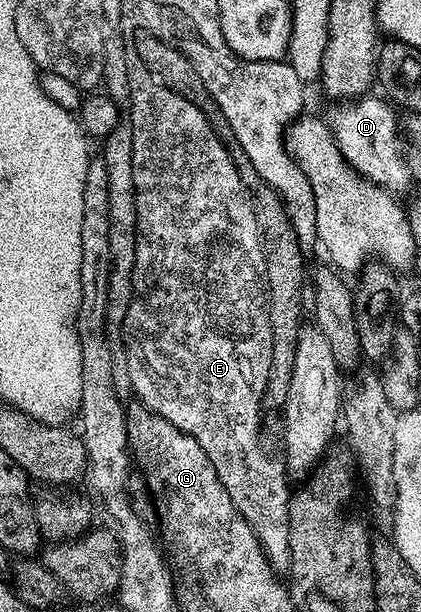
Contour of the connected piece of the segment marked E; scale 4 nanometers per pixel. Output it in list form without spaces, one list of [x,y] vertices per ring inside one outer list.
[[[131,54],[131,57],[130,57],[130,101],[129,101],[129,104],[128,104],[128,110],[130,110],[130,116],[128,116],[128,122],[129,122],[129,124],[130,124],[130,128],[131,128],[131,129],[132,129],[132,177],[133,177],[133,178],[134,178],[134,192],[135,192],[135,193],[137,193],[137,195],[138,195],[138,196],[137,196],[137,197],[136,197],[136,225],[137,225],[137,226],[138,226],[138,236],[137,236],[137,237],[136,237],[136,255],[135,255],[135,257],[134,257],[134,272],[133,272],[133,273],[132,273],[132,285],[133,285],[133,286],[134,286],[134,297],[133,297],[133,299],[131,299],[131,300],[130,300],[130,308],[129,308],[129,309],[128,309],[128,313],[127,313],[127,314],[126,314],[126,320],[125,320],[125,321],[124,321],[124,325],[123,325],[123,326],[122,326],[122,340],[123,340],[123,341],[124,341],[124,345],[125,345],[125,346],[126,346],[126,360],[127,360],[127,361],[128,361],[128,368],[130,368],[130,369],[131,369],[131,381],[132,381],[132,385],[133,385],[133,386],[134,386],[134,390],[133,390],[133,394],[134,394],[134,395],[135,395],[135,396],[136,396],[136,399],[137,399],[137,402],[140,402],[140,403],[143,403],[143,405],[145,405],[145,407],[147,407],[147,408],[148,408],[148,409],[149,409],[149,411],[151,411],[151,412],[152,412],[152,414],[154,414],[154,415],[159,415],[159,416],[160,416],[160,417],[164,417],[164,421],[168,421],[168,422],[169,422],[169,423],[171,423],[171,424],[172,424],[172,425],[176,425],[176,429],[180,429],[180,430],[181,430],[181,431],[183,431],[183,432],[184,432],[184,433],[188,433],[188,434],[189,434],[189,435],[191,435],[191,436],[192,436],[192,438],[193,438],[193,439],[194,439],[194,440],[196,440],[196,441],[197,441],[197,443],[198,443],[198,444],[199,444],[199,445],[200,445],[200,449],[204,449],[204,453],[208,453],[208,461],[212,461],[212,465],[213,465],[213,466],[214,466],[214,468],[215,468],[215,469],[216,469],[216,473],[217,473],[217,474],[218,474],[218,476],[219,476],[219,477],[220,477],[220,481],[221,481],[221,482],[222,482],[222,484],[223,484],[223,485],[224,485],[224,489],[225,489],[225,490],[226,490],[226,492],[227,492],[227,493],[228,493],[228,497],[232,497],[232,505],[236,505],[236,509],[237,509],[237,510],[238,510],[238,511],[239,511],[239,513],[240,513],[240,514],[242,514],[242,516],[243,516],[243,517],[244,517],[244,521],[248,521],[248,525],[249,525],[249,526],[250,526],[250,528],[251,528],[251,529],[252,529],[252,533],[256,533],[256,537],[257,537],[257,538],[258,538],[258,544],[259,544],[259,545],[261,545],[261,546],[262,546],[262,551],[263,551],[263,553],[265,553],[265,554],[266,554],[266,560],[267,560],[267,561],[269,561],[269,562],[270,562],[270,565],[271,565],[271,567],[273,567],[273,568],[274,568],[274,570],[275,570],[275,572],[278,572],[278,573],[286,573],[286,572],[289,572],[289,570],[290,570],[290,542],[289,542],[289,541],[288,541],[288,505],[289,505],[289,504],[290,504],[290,496],[291,496],[291,494],[292,494],[292,487],[289,487],[289,485],[288,485],[288,484],[286,484],[286,482],[288,482],[288,476],[287,476],[287,474],[286,474],[286,464],[285,464],[285,462],[283,462],[283,460],[282,460],[282,459],[281,459],[281,458],[279,458],[279,456],[278,456],[278,459],[277,459],[277,457],[276,457],[276,456],[274,456],[274,455],[269,455],[269,453],[268,453],[268,452],[266,452],[266,451],[265,451],[265,449],[264,449],[264,448],[262,448],[262,435],[261,435],[261,433],[260,433],[260,432],[258,432],[258,430],[260,430],[260,429],[261,429],[261,427],[262,427],[262,419],[261,419],[261,415],[262,415],[262,411],[263,411],[263,412],[264,412],[264,400],[265,400],[265,397],[266,397],[266,386],[267,386],[267,385],[268,385],[268,371],[269,371],[269,369],[270,369],[270,366],[271,366],[271,365],[272,365],[272,325],[271,325],[271,324],[270,324],[270,322],[269,322],[269,321],[268,321],[268,313],[269,313],[269,312],[270,312],[270,302],[269,302],[269,301],[268,301],[268,293],[267,293],[267,292],[266,292],[266,270],[265,270],[265,269],[264,269],[264,253],[263,253],[263,252],[262,252],[262,242],[261,242],[261,241],[260,241],[260,237],[259,237],[259,236],[258,236],[258,233],[248,233],[248,221],[250,221],[250,219],[248,219],[248,215],[244,215],[244,198],[242,198],[242,199],[234,199],[234,183],[228,183],[228,167],[226,167],[226,158],[228,158],[228,157],[224,157],[224,159],[222,159],[222,157],[220,157],[220,155],[222,155],[222,151],[218,151],[218,147],[214,147],[214,139],[212,139],[212,137],[188,137],[188,123],[190,123],[190,131],[192,131],[192,127],[194,127],[194,129],[198,129],[198,125],[200,125],[200,133],[202,133],[202,125],[204,125],[204,120],[206,120],[206,119],[207,119],[207,118],[208,118],[208,117],[200,117],[200,113],[201,113],[201,112],[202,112],[202,110],[201,110],[201,109],[200,109],[200,108],[198,108],[198,107],[197,107],[197,106],[196,106],[196,105],[192,105],[192,101],[188,101],[188,100],[187,100],[187,99],[185,99],[185,97],[183,97],[183,96],[182,96],[182,95],[178,95],[178,94],[177,94],[177,93],[175,93],[175,91],[173,91],[173,90],[172,90],[172,89],[168,89],[168,88],[167,88],[167,87],[166,87],[166,86],[165,86],[165,85],[164,85],[164,84],[162,84],[162,83],[161,83],[161,81],[160,81],[160,80],[158,80],[158,78],[157,78],[157,77],[155,77],[155,75],[153,75],[153,74],[152,74],[152,73],[148,73],[148,69],[147,69],[147,68],[146,68],[146,66],[145,66],[145,65],[144,65],[144,61],[140,61],[140,57],[139,57],[139,56],[138,56],[138,55],[135,55],[135,54]]]

